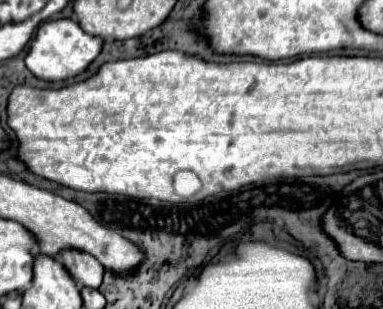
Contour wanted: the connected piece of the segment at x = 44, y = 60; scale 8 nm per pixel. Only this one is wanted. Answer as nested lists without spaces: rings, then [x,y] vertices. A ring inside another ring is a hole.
[[[73,19],[45,21],[37,29],[35,41],[31,43],[31,49],[25,57],[25,65],[35,77],[43,81],[65,81],[81,75],[91,65],[91,61],[101,53],[101,49],[103,39],[85,33],[77,21]]]

